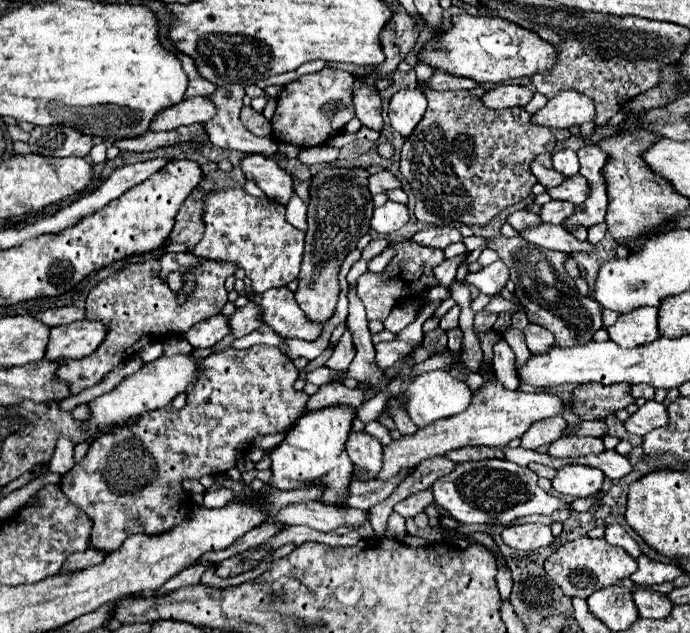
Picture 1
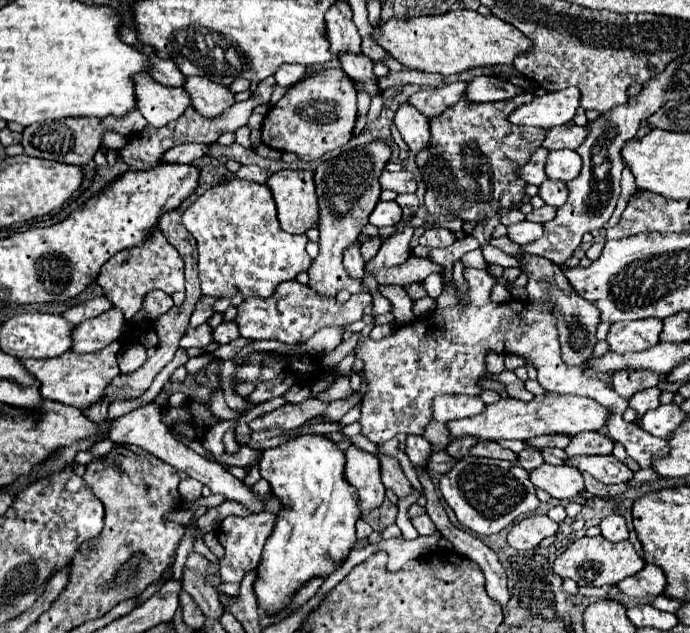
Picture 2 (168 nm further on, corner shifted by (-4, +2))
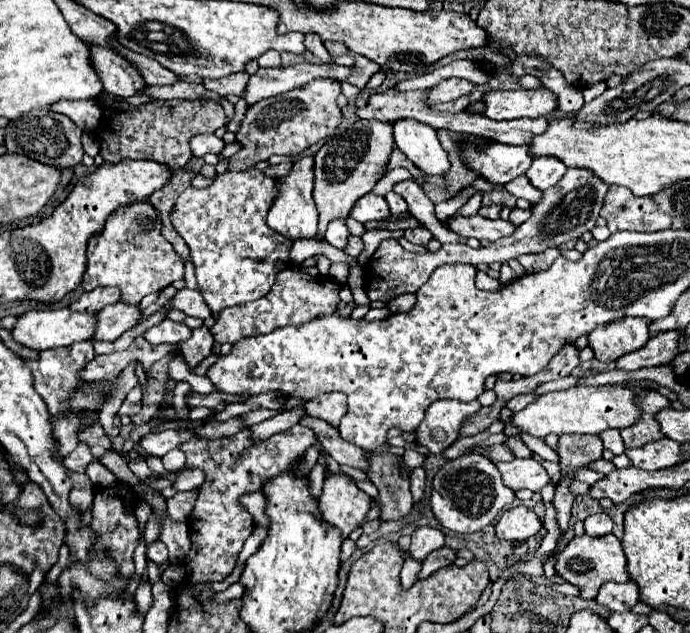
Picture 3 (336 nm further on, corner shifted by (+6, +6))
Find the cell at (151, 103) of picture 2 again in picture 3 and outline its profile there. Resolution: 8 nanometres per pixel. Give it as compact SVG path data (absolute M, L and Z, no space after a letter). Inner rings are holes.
M98 44L88 46L92 68L96 70L96 74L100 74L100 82L106 92L120 98L130 98L138 94L142 88L146 88L142 76L128 62L124 62L124 58L112 54L112 50L108 50L106 46Z

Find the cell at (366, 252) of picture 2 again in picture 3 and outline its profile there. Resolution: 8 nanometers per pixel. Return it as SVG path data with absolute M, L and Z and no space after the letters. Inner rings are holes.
M348 236L348 244L344 246L344 252L348 254L348 256L358 256L360 252L362 252L362 248L364 248L364 244L362 244L362 238L358 238L358 236Z

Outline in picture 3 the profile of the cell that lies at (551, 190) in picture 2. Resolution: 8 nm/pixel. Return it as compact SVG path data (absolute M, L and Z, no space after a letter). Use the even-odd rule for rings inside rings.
M526 176L514 178L512 182L508 182L508 186L504 186L504 190L510 192L512 196L516 196L516 198L526 198L526 200L530 200L532 204L536 204L536 202L540 200L540 196L542 196L540 190L536 190L536 188L530 186L530 182L528 182Z

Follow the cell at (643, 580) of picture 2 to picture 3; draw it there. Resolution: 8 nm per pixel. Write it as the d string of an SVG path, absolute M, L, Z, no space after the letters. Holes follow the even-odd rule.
M632 580L626 584L606 582L600 588L596 602L610 612L628 612L634 604L638 604L638 586Z

